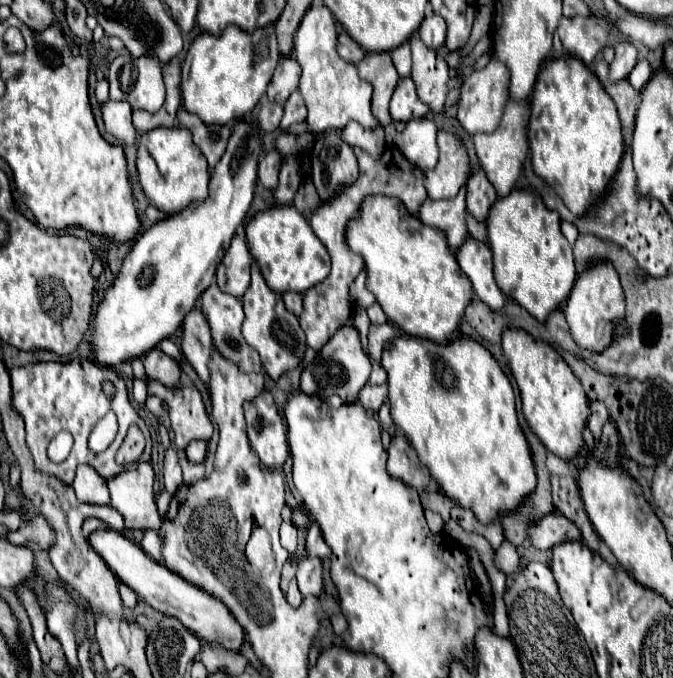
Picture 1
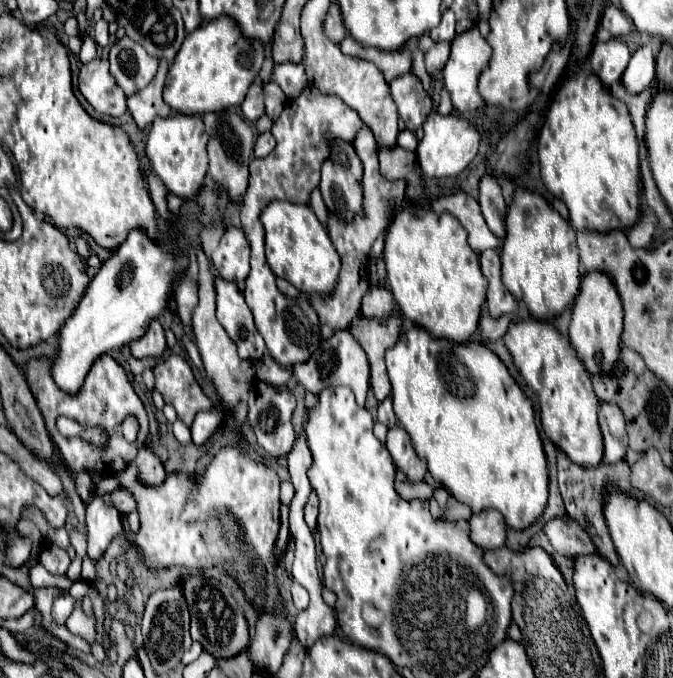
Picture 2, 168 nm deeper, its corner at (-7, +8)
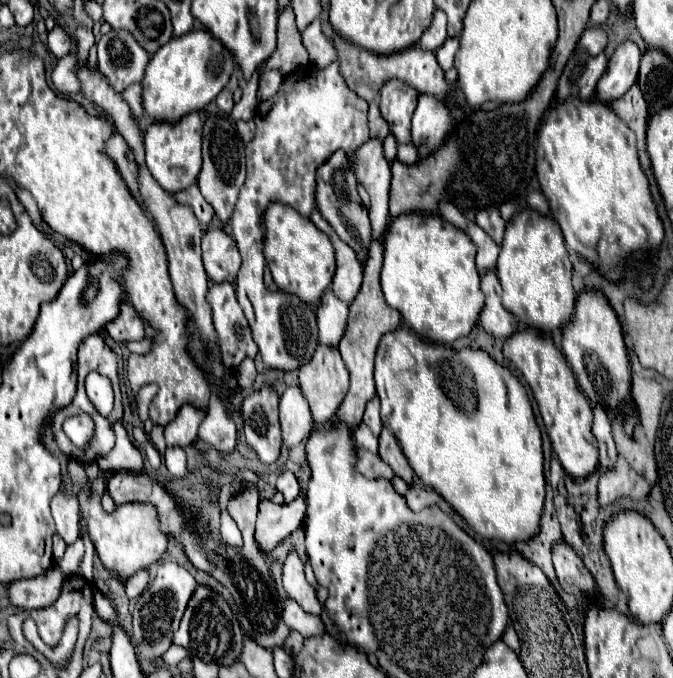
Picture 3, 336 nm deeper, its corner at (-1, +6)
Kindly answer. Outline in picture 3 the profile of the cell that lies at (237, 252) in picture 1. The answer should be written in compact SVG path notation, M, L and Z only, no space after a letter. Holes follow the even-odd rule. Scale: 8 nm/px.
M208 230L202 238L202 262L212 282L234 282L242 258L232 236L224 230Z

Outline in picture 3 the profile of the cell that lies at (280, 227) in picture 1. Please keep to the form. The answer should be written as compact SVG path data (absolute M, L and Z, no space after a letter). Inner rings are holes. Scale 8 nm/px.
M278 202L270 204L264 214L264 224L266 224L264 254L278 290L300 296L300 300L304 300L308 306L318 306L336 270L336 258L330 238L322 230L318 230L310 218L298 214L288 204Z

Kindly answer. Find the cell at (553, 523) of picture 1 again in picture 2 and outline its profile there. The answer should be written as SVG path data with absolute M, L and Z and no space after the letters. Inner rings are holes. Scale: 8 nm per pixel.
M560 516L546 522L544 532L550 544L554 546L554 550L562 556L576 558L576 556L588 556L596 552L586 530L582 530L582 526L578 526L578 522L574 522L568 516Z

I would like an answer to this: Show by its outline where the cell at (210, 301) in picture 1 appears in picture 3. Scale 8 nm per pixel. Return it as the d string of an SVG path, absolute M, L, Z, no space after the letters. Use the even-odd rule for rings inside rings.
M230 282L212 284L208 292L208 302L212 308L214 328L220 340L222 364L230 370L238 368L244 358L254 358L258 346L252 340L248 320L236 302L236 292Z

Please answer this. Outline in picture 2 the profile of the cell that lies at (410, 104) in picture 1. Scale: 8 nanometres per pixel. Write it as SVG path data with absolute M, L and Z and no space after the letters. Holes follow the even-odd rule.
M408 72L400 78L394 78L390 82L390 94L398 106L400 118L406 122L406 128L412 132L422 128L426 114L430 114L432 110L432 100L426 94L418 76Z

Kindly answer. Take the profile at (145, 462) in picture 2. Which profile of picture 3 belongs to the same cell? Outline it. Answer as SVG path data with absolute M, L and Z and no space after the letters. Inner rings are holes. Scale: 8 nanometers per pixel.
M112 424L112 430L116 434L116 444L114 448L108 452L108 456L100 456L100 460L96 460L96 464L100 466L100 470L110 470L110 472L142 472L142 456L140 452L134 448L134 444L130 442L126 430L122 424Z

